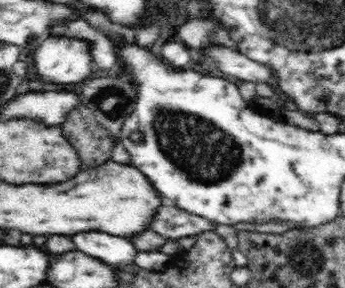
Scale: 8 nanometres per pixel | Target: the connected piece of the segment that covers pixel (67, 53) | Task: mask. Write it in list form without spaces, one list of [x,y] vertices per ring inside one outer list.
[[[64,36],[43,38],[34,52],[37,74],[51,84],[77,84],[94,70],[89,45]]]

